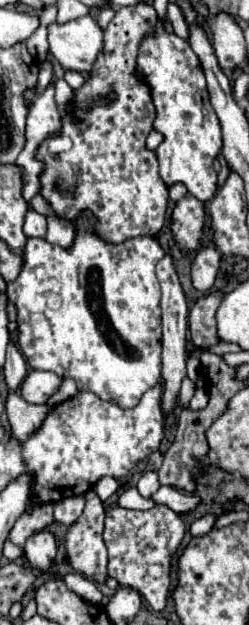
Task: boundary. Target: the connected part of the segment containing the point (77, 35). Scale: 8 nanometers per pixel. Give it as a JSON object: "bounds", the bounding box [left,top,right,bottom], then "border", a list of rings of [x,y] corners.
{"bounds":[49,16,103,74],"border":[[[83,16],[67,24],[51,24],[49,26],[49,50],[63,68],[87,74],[91,72],[97,56],[103,52],[103,28],[97,24],[93,16]]]}

